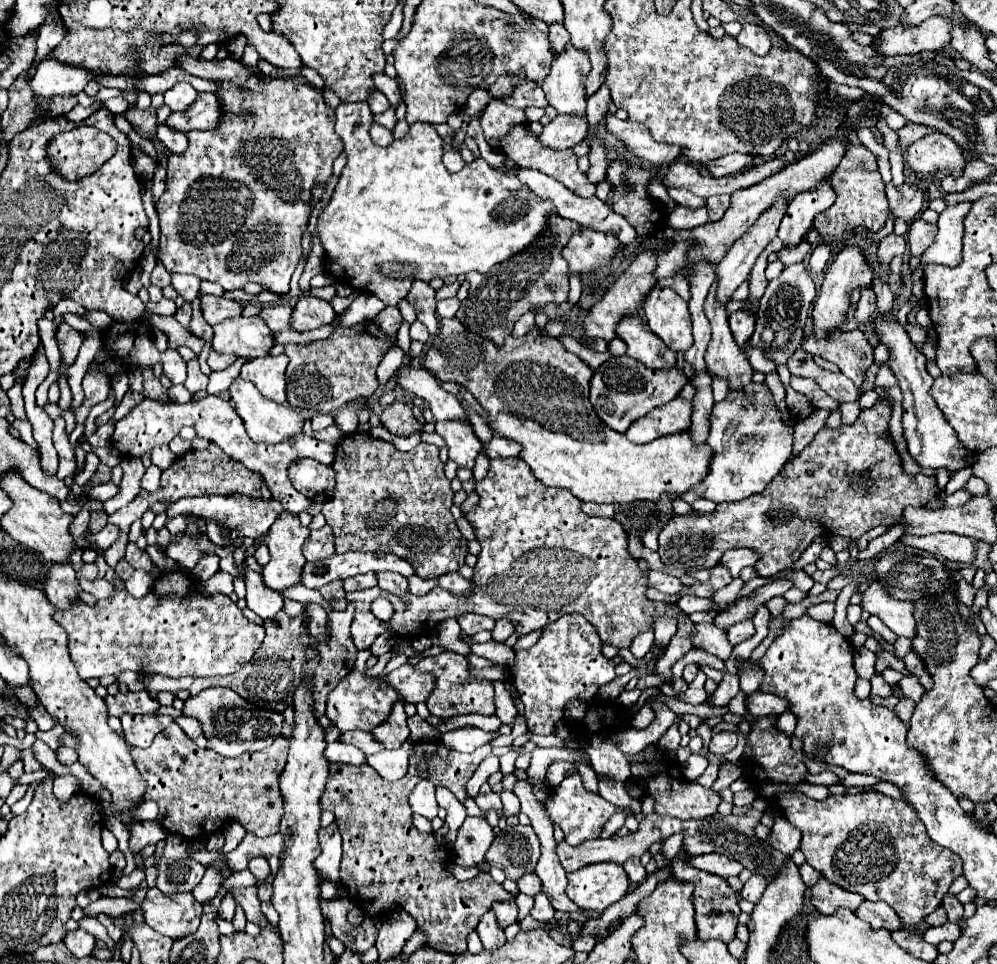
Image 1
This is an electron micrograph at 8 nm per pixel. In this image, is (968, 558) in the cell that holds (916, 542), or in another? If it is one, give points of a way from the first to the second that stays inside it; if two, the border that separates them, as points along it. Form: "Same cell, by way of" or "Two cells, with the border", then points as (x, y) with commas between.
Same cell, by way of (942, 547)

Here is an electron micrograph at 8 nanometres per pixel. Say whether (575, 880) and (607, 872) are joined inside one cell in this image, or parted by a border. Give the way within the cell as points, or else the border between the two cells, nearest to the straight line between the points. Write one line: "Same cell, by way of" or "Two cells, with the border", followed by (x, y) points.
Same cell, by way of (605, 870)

